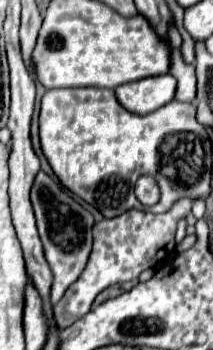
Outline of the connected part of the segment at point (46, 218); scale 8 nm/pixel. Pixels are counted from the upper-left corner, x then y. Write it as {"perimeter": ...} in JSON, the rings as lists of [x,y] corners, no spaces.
{"perimeter":[[[42,170],[38,172],[38,176],[34,178],[34,184],[32,184],[32,206],[34,206],[34,214],[36,214],[40,240],[44,244],[44,254],[46,254],[46,260],[54,274],[50,302],[56,304],[64,296],[68,286],[80,278],[80,274],[88,262],[88,256],[92,252],[94,216],[86,208],[82,208],[70,194],[64,194],[60,184],[56,184]]]}

